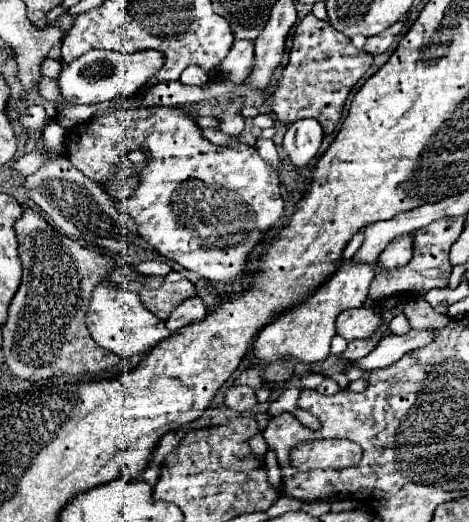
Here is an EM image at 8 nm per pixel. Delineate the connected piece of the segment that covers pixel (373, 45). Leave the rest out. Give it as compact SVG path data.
M407 18L395 22L393 26L389 26L387 30L383 30L381 34L367 38L367 44L363 46L363 50L369 52L369 54L383 54L383 52L387 52L387 50L391 48L391 44L395 42L395 38L399 36L399 32L401 32L405 26L407 26Z

